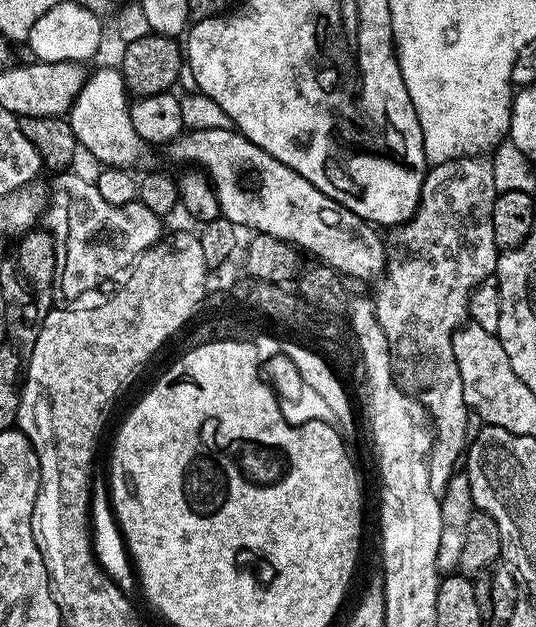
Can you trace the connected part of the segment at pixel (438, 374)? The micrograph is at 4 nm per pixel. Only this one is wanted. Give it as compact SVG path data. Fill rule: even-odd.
M483 155L479 156L463 156L457 160L450 162L442 162L441 164L433 164L424 173L424 191L431 194L435 188L445 188L445 192L440 192L436 196L436 200L440 204L428 204L428 202L421 203L418 211L412 215L411 219L405 224L397 224L395 228L391 229L389 239L384 246L384 274L379 277L378 285L380 289L377 290L376 296L374 295L374 303L376 306L376 317L378 318L378 326L382 326L382 334L386 334L386 342L390 346L390 354L392 355L392 371L396 373L401 385L407 391L411 392L413 396L419 400L420 405L428 411L428 419L432 429L432 450L428 453L428 473L430 474L430 490L436 493L443 493L444 487L450 482L452 476L457 475L458 468L456 463L461 463L462 457L466 452L466 445L470 440L470 431L468 432L468 419L470 413L464 395L462 394L462 374L458 370L458 362L454 358L454 346L452 345L452 336L459 328L469 319L469 300L472 292L488 276L493 275L496 271L496 261L498 259L498 249L494 242L494 206L493 202L496 201L498 195L496 187L494 186L494 174L492 173L491 159L485 158ZM476 180L476 204L452 204L456 200L456 191L459 188L464 188L467 184L472 184Z

